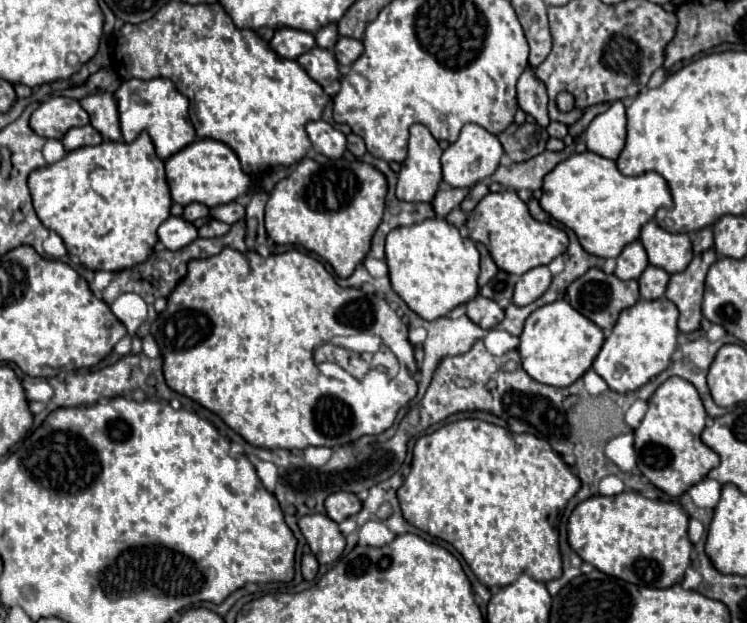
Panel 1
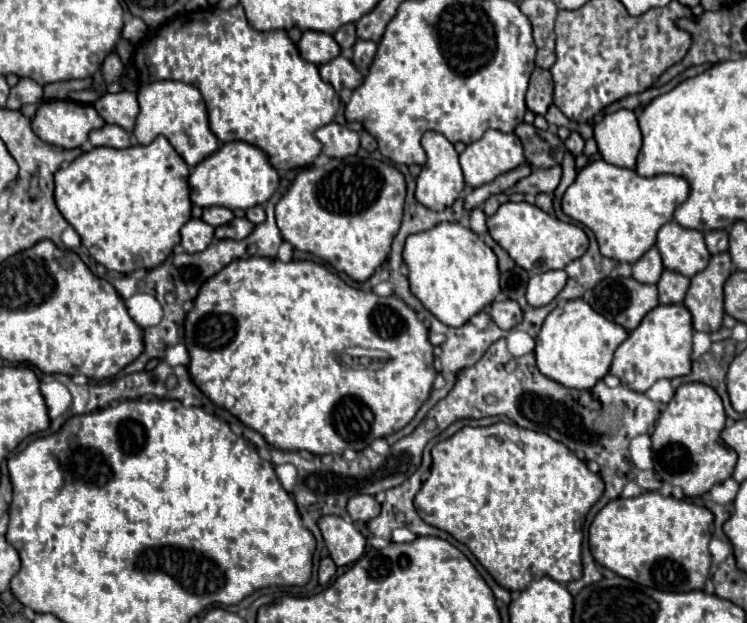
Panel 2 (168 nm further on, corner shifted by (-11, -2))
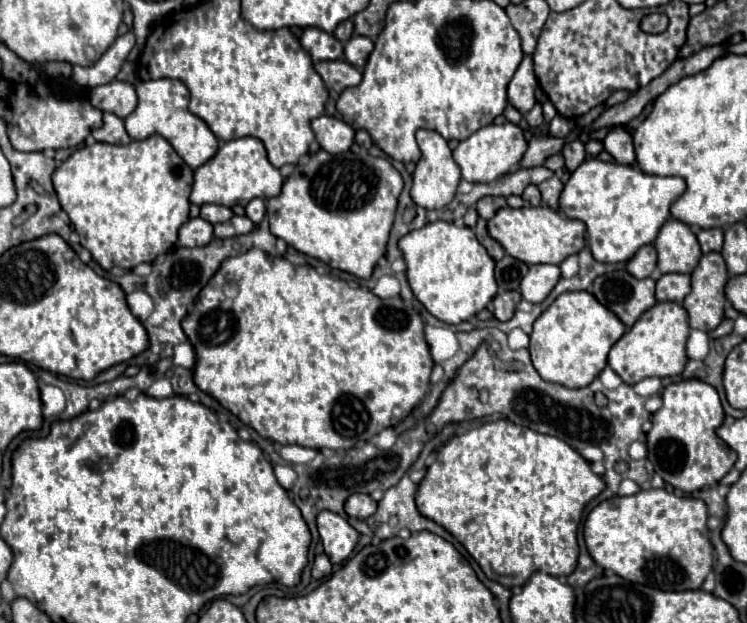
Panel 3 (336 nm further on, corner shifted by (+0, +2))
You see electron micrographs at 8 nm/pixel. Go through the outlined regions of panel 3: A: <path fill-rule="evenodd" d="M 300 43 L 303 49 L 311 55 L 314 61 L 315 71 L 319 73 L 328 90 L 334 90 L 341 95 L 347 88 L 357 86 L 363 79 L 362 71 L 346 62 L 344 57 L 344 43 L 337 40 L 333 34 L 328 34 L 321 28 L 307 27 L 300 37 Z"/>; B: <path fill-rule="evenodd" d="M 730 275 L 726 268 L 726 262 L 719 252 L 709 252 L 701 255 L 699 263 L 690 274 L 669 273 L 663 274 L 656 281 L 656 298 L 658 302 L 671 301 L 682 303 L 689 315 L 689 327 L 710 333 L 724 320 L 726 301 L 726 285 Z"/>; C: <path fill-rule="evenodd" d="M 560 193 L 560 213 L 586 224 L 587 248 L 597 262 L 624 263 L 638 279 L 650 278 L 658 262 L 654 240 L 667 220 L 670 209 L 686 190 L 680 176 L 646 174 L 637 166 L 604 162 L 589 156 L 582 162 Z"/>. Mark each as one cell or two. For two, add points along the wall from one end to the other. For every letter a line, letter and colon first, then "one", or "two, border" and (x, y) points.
A: two, border (342, 58), (319, 60), (314, 63)
B: two, border (691, 275), (690, 290), (682, 299), (682, 302)
C: two, border (652, 244), (647, 243), (643, 245), (624, 263)

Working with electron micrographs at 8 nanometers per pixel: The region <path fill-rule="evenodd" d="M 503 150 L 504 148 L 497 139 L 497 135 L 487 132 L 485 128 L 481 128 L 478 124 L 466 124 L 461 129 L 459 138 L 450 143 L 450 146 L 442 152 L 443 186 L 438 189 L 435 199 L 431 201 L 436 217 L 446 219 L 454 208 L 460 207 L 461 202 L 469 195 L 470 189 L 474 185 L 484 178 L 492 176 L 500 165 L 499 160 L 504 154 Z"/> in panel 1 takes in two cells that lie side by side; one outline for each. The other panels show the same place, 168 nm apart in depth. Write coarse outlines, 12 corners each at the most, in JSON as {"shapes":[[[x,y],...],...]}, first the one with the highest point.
{"shapes":[[[466,124],[442,152],[443,184],[471,189],[493,175],[504,148]],[[443,184],[431,201],[436,217],[446,219],[470,189]]]}

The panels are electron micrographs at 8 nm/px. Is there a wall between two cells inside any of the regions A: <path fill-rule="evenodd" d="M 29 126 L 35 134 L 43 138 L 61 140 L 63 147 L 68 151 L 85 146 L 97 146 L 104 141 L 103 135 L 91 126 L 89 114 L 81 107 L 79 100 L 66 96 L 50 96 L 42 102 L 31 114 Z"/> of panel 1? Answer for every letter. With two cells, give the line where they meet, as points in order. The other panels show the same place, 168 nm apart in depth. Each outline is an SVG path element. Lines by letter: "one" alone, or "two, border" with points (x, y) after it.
A: two, border (89, 123), (71, 127), (62, 136), (61, 140)

